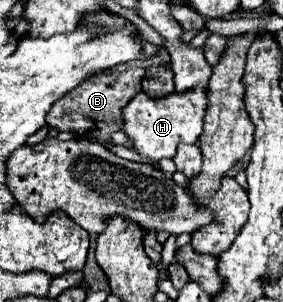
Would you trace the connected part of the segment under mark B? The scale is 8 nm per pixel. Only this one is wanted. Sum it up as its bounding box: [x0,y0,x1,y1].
[47,68,145,144]

